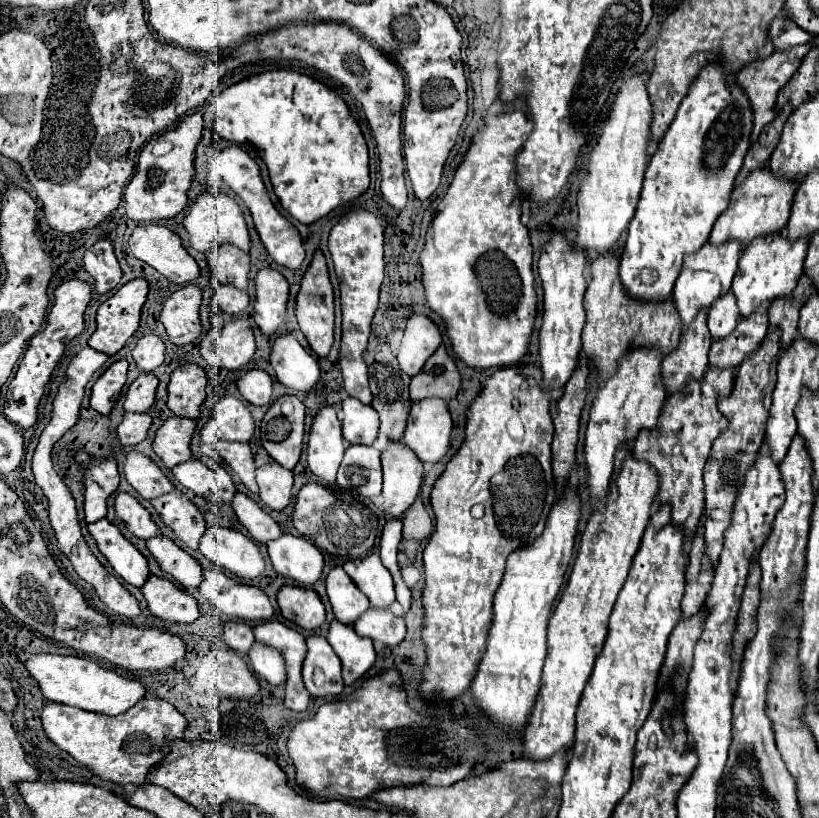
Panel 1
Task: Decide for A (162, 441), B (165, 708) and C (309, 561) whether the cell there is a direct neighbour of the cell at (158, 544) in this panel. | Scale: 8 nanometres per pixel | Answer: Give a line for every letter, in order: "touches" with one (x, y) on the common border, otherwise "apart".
A: apart
B: apart
C: apart

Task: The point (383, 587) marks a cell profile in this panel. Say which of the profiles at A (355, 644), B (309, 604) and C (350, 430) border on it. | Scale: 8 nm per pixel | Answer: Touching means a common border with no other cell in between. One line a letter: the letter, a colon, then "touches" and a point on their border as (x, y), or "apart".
A: apart
B: apart
C: apart

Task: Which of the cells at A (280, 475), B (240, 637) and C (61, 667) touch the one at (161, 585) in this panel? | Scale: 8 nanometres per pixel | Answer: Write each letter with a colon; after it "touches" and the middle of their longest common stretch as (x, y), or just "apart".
A: apart
B: apart
C: apart

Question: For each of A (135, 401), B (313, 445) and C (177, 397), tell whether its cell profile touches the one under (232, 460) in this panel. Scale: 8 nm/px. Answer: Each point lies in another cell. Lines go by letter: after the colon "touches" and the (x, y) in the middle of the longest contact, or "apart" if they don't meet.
A: apart
B: apart
C: apart

